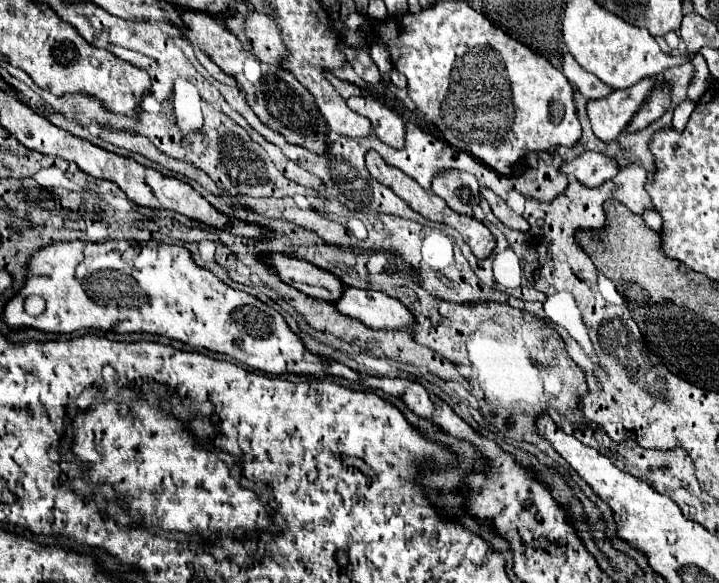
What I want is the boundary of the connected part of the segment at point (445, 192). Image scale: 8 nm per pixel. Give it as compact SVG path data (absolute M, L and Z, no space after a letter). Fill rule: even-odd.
M447 170L447 174L439 174L439 178L435 178L431 190L443 198L449 208L467 216L473 216L473 206L481 200L477 178L467 172Z

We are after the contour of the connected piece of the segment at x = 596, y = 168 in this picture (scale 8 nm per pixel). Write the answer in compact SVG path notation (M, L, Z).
M583 152L579 158L565 162L561 166L561 172L567 176L569 174L575 176L583 186L595 188L595 186L601 186L603 182L611 180L619 172L619 168L617 168L615 160L611 160L603 154Z

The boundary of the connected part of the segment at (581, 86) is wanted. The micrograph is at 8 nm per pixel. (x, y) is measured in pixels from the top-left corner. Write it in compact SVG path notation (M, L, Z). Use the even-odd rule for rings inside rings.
M565 52L565 56L563 56L563 74L569 78L569 82L571 82L587 100L605 98L605 96L609 96L609 94L613 92L611 86L607 86L605 82L599 82L599 78L595 78L593 74L587 74L587 72L575 62L575 58L571 58L569 52Z

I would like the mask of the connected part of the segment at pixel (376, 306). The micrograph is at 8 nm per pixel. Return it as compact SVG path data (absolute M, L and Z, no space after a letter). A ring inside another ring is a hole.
M343 288L339 300L333 302L337 312L355 318L369 328L407 328L411 314L395 298L361 288Z

